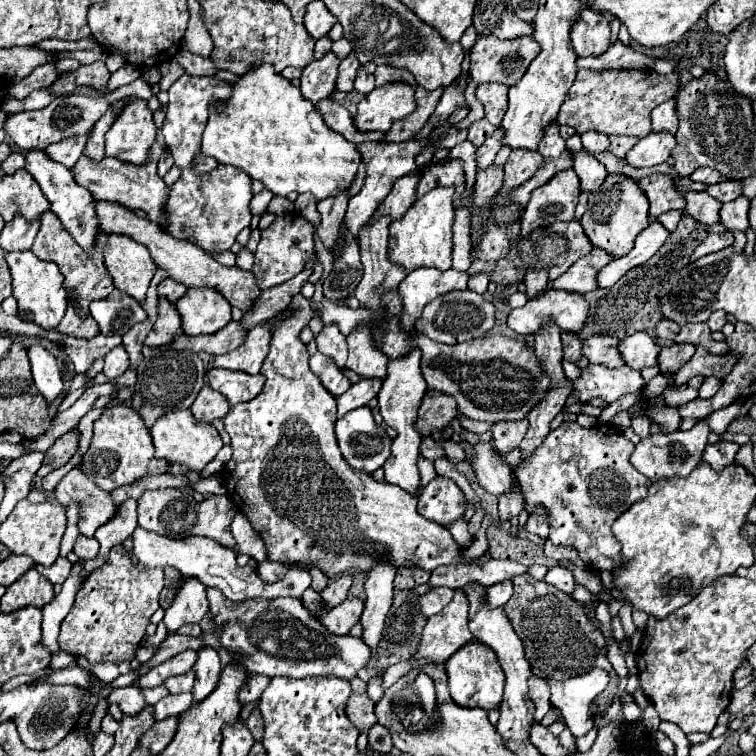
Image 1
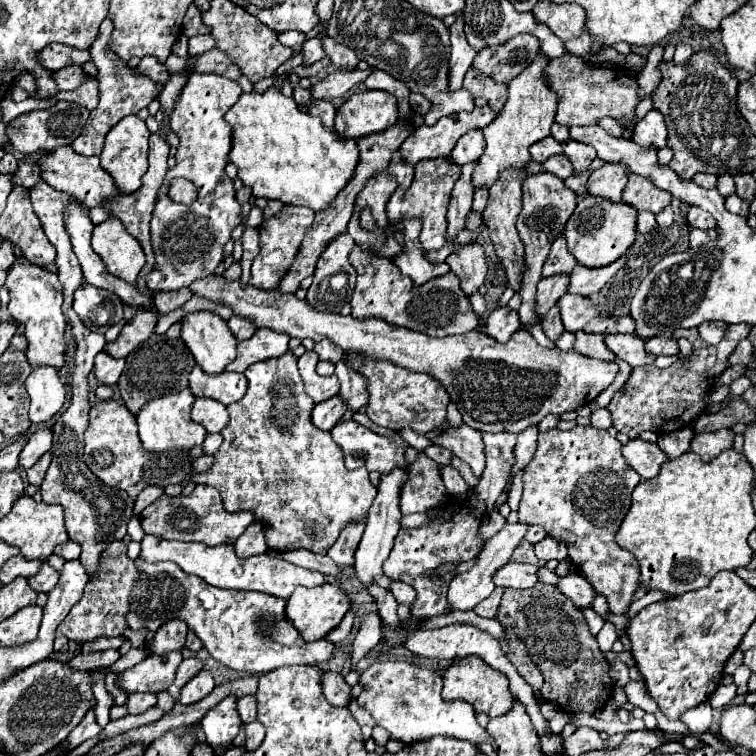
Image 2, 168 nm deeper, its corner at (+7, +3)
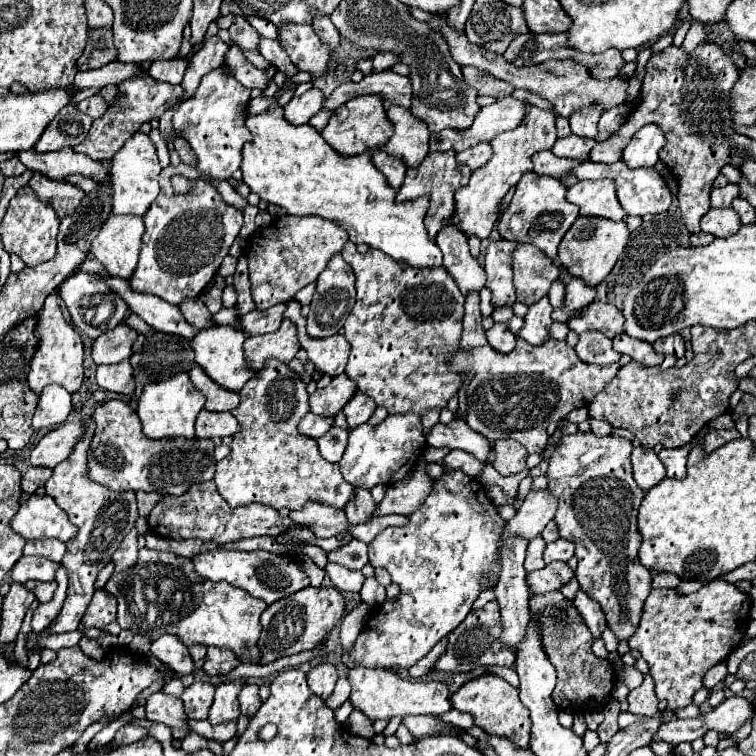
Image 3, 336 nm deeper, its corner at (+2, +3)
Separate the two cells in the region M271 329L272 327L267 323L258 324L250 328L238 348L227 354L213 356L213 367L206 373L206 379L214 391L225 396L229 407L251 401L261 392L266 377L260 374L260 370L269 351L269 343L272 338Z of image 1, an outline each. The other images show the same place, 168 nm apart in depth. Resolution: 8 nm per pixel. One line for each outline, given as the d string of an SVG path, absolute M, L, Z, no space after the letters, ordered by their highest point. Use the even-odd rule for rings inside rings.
M267 323L258 324L247 332L238 348L227 354L213 356L213 367L231 371L260 374L269 351L272 327Z
M210 368L206 379L214 391L225 396L229 407L253 400L266 382L266 377L262 374L252 375L221 368Z

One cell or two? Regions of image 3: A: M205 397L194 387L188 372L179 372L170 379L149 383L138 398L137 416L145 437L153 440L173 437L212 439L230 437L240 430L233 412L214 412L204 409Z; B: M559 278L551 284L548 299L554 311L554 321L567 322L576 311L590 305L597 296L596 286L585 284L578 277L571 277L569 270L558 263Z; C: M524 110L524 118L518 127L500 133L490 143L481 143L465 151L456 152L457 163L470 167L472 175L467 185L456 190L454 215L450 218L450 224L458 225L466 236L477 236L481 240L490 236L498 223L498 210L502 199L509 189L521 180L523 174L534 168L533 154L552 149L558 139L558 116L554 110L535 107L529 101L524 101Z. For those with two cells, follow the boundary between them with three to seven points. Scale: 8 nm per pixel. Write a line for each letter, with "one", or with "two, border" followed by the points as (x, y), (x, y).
A: two, border (203, 409), (195, 417), (194, 430), (196, 436)
B: two, border (571, 277), (566, 282), (564, 304), (560, 308), (554, 308)
C: two, border (490, 143), (492, 150), (490, 157), (485, 164), (472, 170)

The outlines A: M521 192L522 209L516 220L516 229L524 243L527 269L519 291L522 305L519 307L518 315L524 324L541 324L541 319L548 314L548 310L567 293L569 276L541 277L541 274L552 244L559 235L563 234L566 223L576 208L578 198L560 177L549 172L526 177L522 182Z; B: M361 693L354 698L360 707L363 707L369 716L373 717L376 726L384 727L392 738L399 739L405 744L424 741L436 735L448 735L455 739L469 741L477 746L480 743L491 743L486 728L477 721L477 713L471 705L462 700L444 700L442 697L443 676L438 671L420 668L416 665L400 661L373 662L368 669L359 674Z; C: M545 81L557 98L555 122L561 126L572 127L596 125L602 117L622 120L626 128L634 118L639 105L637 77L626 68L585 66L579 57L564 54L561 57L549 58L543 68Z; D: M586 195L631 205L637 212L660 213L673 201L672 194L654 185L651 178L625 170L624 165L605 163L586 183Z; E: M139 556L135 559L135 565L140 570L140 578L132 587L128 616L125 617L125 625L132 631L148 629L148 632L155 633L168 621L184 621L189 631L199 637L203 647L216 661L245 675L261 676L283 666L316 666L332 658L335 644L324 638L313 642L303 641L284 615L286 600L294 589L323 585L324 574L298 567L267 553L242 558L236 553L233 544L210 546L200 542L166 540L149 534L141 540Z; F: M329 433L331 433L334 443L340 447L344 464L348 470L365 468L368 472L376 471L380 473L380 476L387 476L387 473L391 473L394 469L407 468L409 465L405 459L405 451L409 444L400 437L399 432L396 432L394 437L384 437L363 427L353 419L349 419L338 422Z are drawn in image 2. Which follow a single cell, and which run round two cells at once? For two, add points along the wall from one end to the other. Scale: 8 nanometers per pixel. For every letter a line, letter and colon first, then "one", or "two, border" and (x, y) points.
A: two, border (541, 277), (536, 284), (534, 310), (535, 316), (540, 320)
B: one
C: one
D: two, border (629, 172), (626, 175), (625, 185), (620, 193), (621, 201)
E: two, border (139, 557), (146, 561), (171, 561), (213, 586), (256, 590), (285, 600)
F: one

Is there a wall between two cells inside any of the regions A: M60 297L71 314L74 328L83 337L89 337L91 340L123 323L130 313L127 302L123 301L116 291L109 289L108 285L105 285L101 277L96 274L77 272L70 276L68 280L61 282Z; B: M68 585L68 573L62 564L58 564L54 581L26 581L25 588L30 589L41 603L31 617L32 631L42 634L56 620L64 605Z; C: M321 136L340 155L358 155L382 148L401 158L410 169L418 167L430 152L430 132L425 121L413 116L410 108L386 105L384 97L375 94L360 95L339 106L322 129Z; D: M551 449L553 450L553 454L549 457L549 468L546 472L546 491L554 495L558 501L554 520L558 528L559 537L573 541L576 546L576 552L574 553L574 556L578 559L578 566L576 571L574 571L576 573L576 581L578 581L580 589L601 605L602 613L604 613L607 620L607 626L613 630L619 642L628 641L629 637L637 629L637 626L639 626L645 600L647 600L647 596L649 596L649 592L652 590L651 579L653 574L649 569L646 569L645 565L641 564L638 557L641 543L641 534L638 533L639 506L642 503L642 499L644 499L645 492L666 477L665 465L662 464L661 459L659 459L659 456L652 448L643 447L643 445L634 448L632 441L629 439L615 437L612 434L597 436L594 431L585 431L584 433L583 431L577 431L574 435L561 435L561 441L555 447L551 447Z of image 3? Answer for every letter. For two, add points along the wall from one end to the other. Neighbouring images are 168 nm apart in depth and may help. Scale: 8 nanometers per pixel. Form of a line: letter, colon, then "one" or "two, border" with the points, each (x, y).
A: one
B: two, border (54, 579), (57, 583), (54, 594), (50, 599), (41, 603)
C: two, border (386, 105), (385, 113), (393, 129), (382, 148)
D: two, border (634, 448), (629, 455), (632, 478), (644, 492)

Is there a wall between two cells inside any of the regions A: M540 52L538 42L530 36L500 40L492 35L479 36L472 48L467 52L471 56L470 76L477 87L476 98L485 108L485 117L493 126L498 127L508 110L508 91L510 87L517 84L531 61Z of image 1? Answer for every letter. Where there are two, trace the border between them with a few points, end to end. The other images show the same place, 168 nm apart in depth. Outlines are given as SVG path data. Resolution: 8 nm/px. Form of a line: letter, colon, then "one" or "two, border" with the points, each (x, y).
A: two, border (479, 85), (496, 82), (510, 86)

